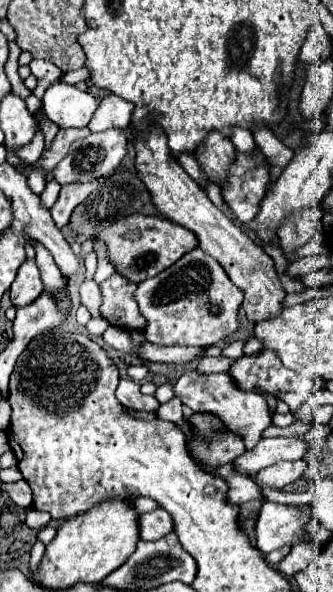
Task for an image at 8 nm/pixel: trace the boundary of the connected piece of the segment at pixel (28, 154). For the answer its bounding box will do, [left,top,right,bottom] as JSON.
[19,133,45,163]

